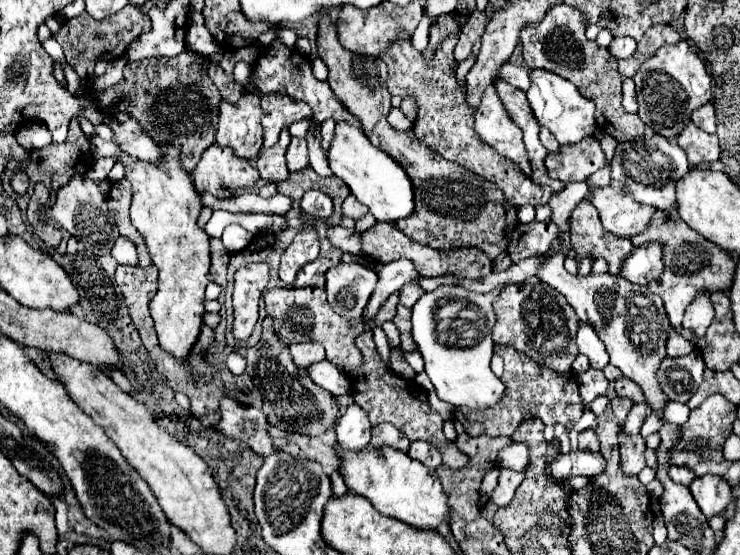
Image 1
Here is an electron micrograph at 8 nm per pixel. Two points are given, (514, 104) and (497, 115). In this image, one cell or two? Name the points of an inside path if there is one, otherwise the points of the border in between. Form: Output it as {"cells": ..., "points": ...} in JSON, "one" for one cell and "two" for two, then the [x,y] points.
{"cells":"two","points":[[494,85],[508,115],[523,131],[525,148],[527,149],[532,166],[531,177]]}

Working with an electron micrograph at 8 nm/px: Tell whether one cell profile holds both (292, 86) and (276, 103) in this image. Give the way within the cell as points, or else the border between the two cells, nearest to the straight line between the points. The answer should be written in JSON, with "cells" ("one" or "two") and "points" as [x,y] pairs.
{"cells":"two","points":[[260,93],[287,94],[287,96],[290,96],[295,100],[303,101],[312,108],[311,118]]}

